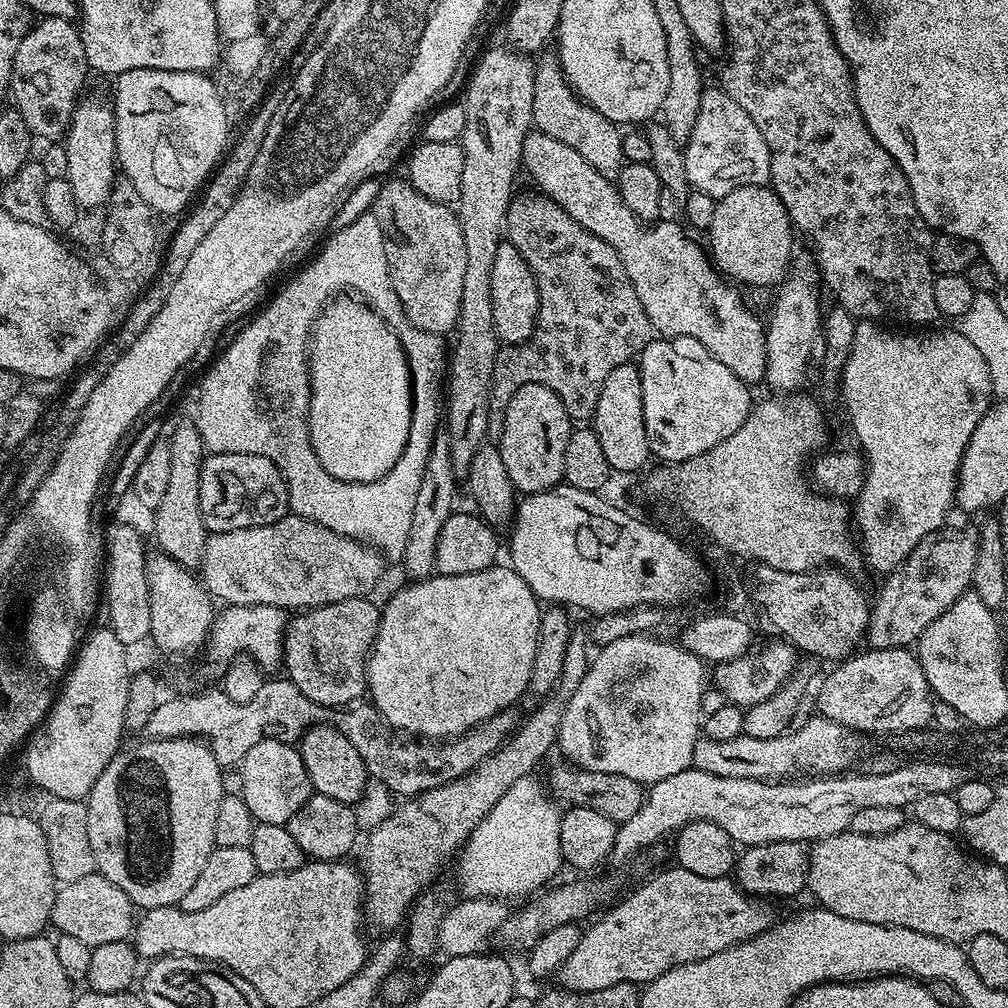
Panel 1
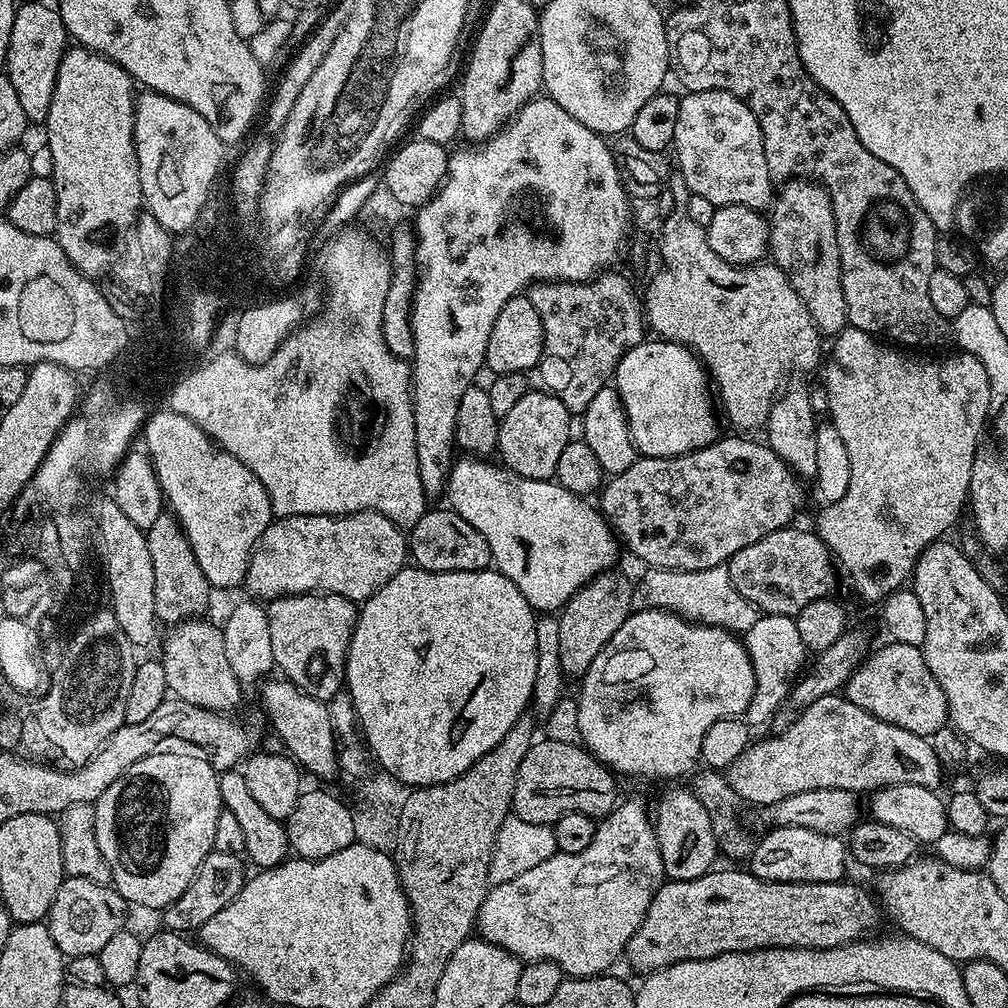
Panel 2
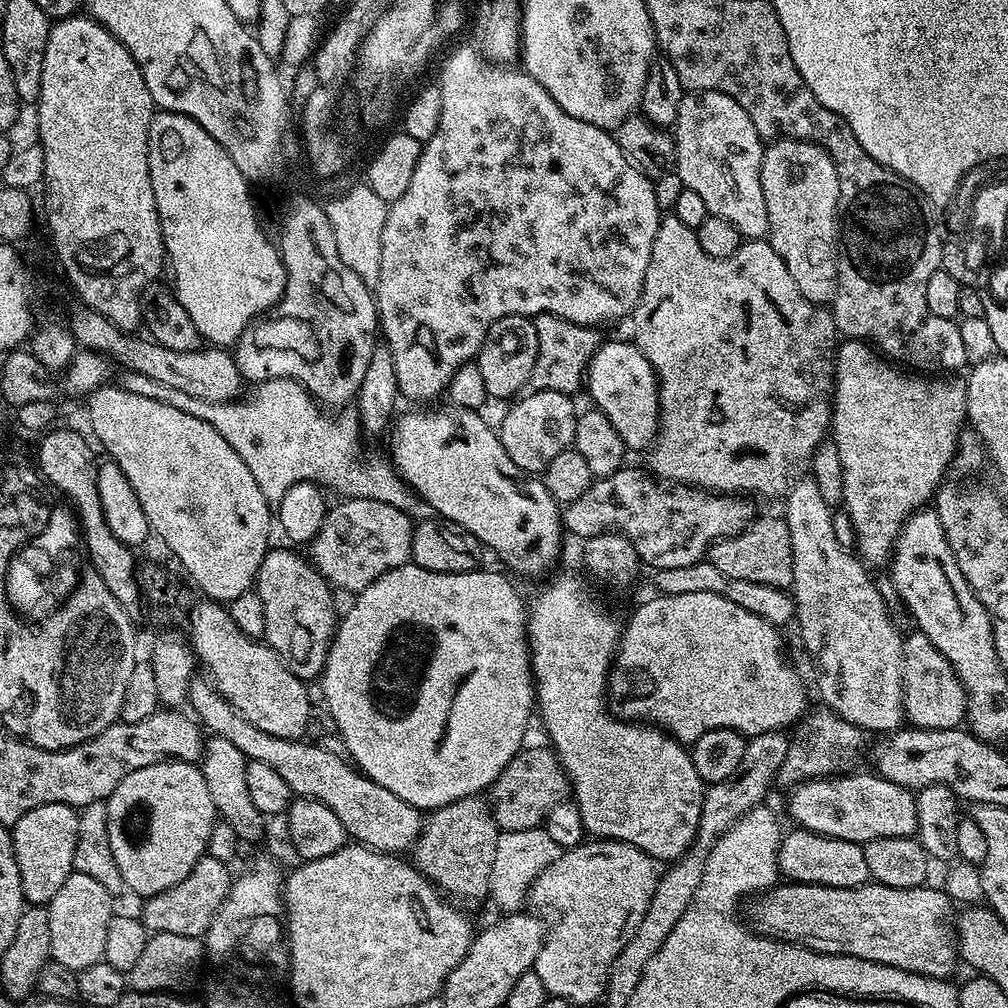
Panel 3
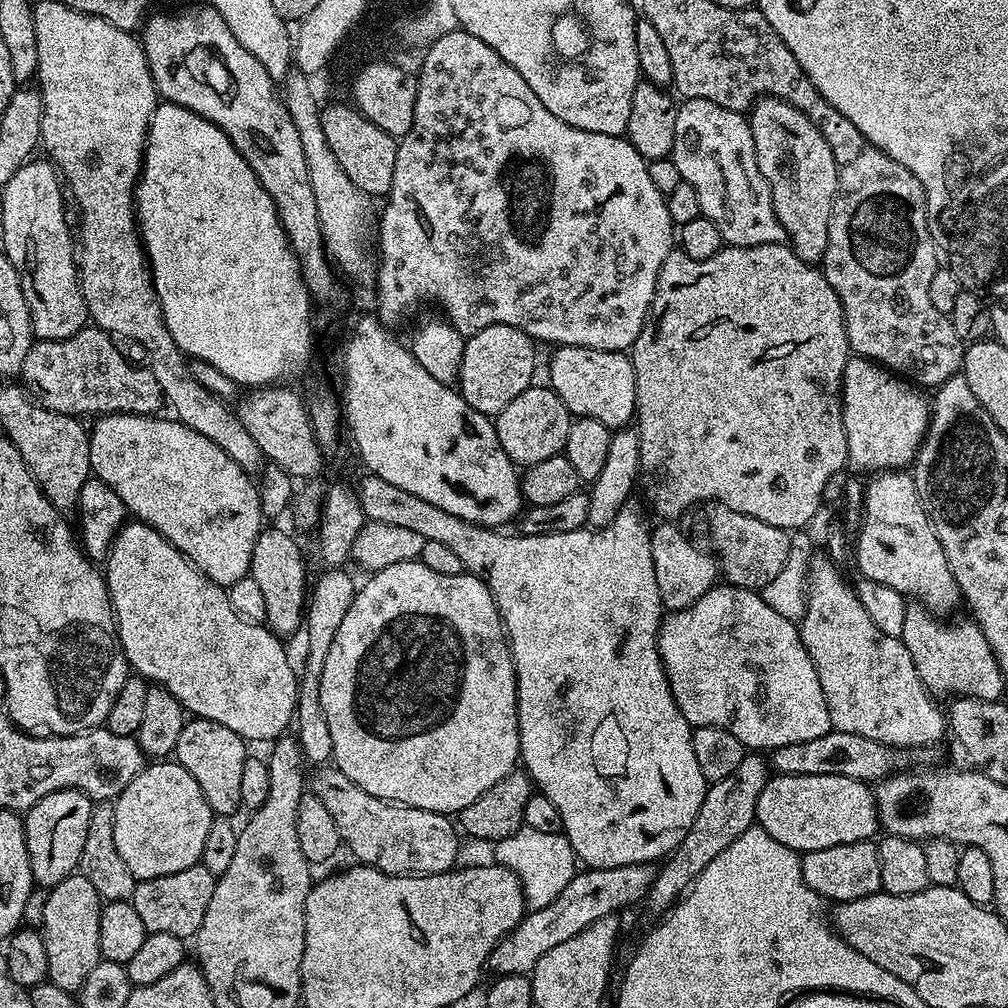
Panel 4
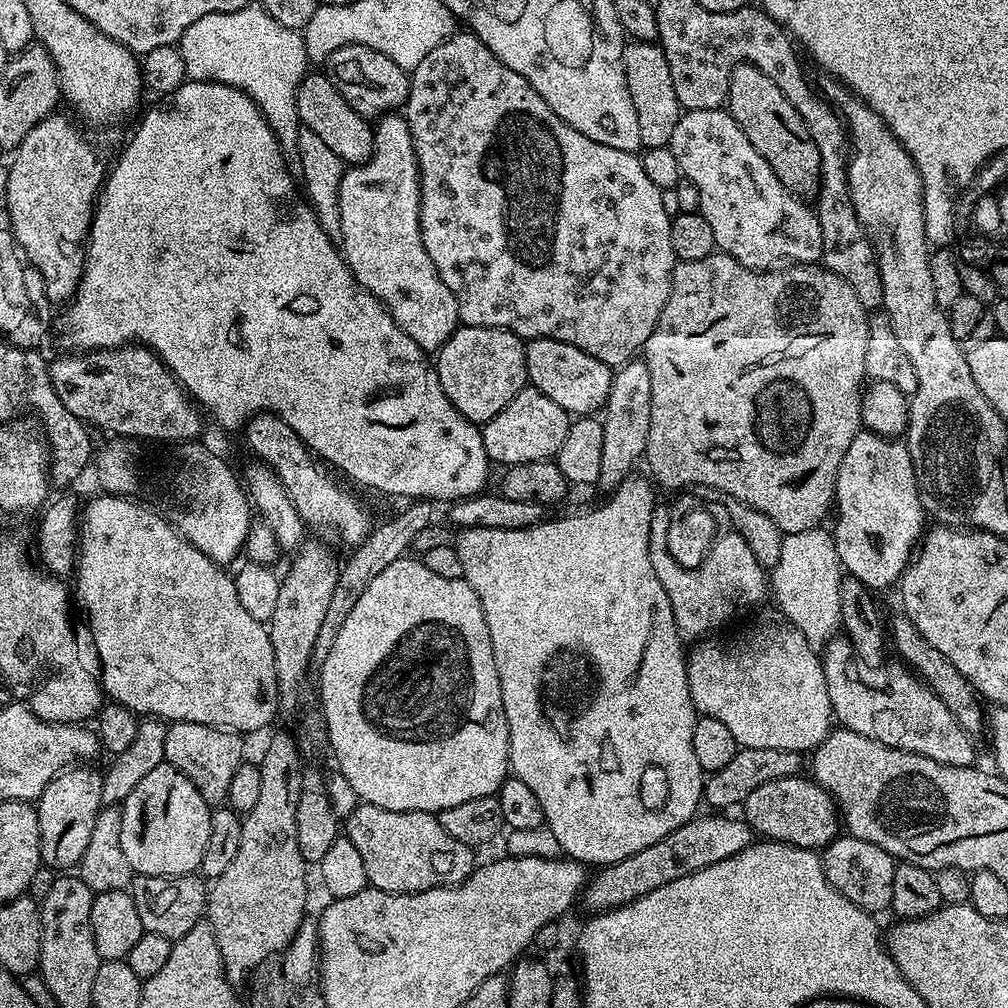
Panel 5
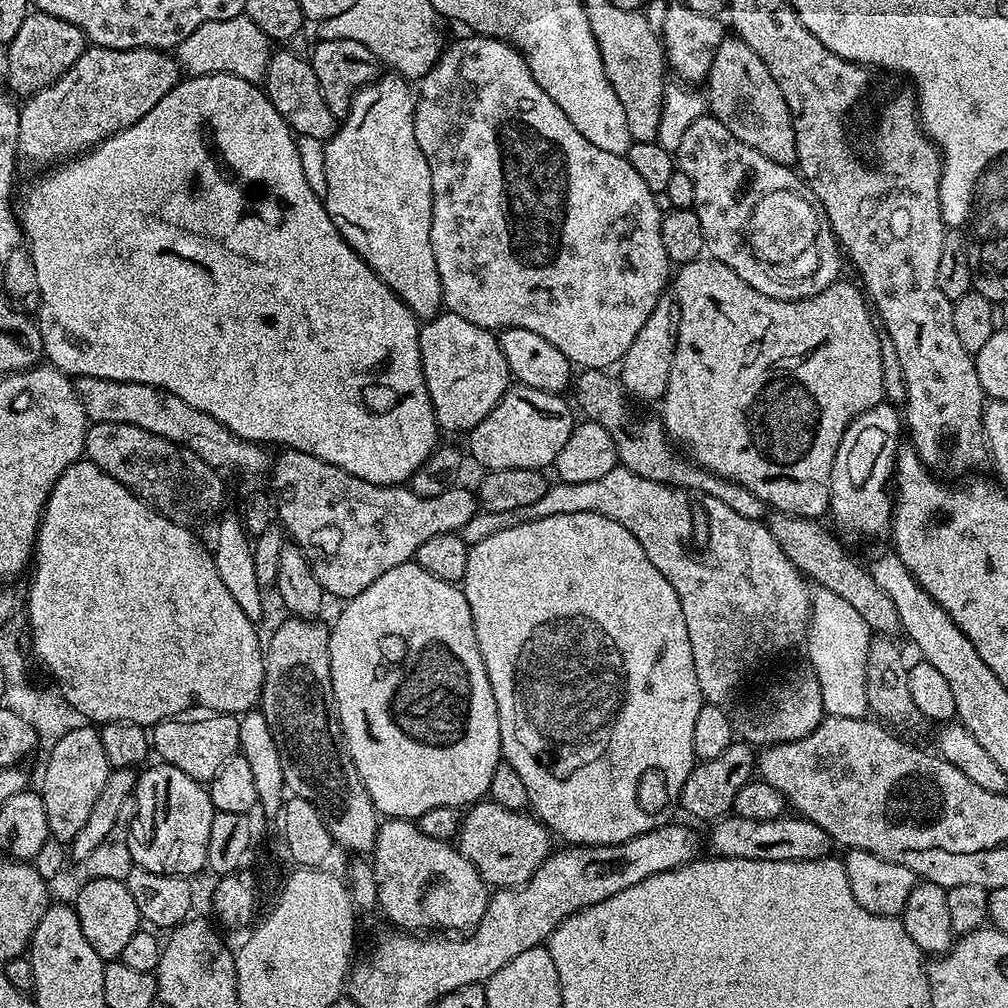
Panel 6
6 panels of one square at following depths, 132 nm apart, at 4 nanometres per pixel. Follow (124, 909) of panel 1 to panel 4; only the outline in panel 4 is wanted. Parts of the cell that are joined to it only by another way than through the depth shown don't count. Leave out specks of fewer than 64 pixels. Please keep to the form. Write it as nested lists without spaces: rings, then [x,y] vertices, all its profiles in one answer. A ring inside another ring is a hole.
[[[79,874],[67,876],[62,882],[47,889],[46,914],[42,925],[42,935],[46,946],[48,979],[62,990],[79,993],[82,982],[90,975],[90,970],[101,960],[98,946],[98,922],[102,901],[98,890],[91,882]]]

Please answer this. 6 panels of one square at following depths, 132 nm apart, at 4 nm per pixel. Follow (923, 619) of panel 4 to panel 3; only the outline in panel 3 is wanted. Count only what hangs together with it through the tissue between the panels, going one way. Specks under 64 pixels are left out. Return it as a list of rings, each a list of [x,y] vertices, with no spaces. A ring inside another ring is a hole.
[[[913,631],[913,636],[910,635],[904,641],[904,714],[907,723],[914,728],[925,728],[926,730],[950,730],[951,728],[961,727],[965,723],[968,714],[968,695],[962,686],[962,682],[958,678],[958,674],[954,670],[954,666],[950,666],[950,662],[938,650],[938,646],[934,646],[934,642],[930,642],[930,638],[924,635],[923,632]]]

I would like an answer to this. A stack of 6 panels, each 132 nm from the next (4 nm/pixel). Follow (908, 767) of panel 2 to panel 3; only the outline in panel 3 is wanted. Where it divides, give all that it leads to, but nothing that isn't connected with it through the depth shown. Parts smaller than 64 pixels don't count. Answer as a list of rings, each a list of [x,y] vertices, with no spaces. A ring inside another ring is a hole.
[[[809,711],[795,725],[791,733],[788,757],[780,767],[778,777],[779,783],[785,784],[785,789],[791,790],[798,784],[805,784],[808,780],[851,773],[857,767],[855,764],[859,762],[860,755],[864,752],[864,739],[866,739],[864,729],[846,722],[846,718],[842,718],[836,712],[819,711]]]

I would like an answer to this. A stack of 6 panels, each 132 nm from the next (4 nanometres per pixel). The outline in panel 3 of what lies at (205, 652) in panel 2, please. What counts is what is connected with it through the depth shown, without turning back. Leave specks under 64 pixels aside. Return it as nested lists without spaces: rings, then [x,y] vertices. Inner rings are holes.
[[[204,678],[193,679],[188,687],[186,704],[193,708],[191,711],[195,719],[211,735],[226,738],[226,742],[231,742],[238,750],[242,750],[247,760],[266,762],[266,766],[273,768],[286,782],[286,786],[290,786],[293,797],[322,802],[322,806],[334,810],[334,815],[339,818],[355,843],[373,848],[375,852],[393,854],[407,853],[415,844],[424,821],[421,811],[365,776],[339,751],[331,752],[320,744],[307,744],[307,739],[304,738],[274,738],[274,734],[258,730],[254,722],[250,722],[234,706],[230,706],[230,702],[226,702],[216,687]]]

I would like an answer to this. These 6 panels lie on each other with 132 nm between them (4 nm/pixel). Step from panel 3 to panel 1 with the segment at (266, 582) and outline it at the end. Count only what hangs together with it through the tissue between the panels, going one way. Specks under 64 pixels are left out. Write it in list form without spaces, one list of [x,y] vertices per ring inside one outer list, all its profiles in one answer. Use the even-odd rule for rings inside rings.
[[[359,596],[358,598],[346,598],[342,602],[334,602],[333,604],[327,604],[326,606],[310,608],[301,611],[299,614],[293,615],[291,619],[289,619],[288,630],[284,633],[284,658],[282,661],[282,668],[283,671],[288,671],[285,672],[287,679],[292,680],[294,682],[294,686],[298,686],[298,690],[302,690],[302,694],[306,694],[306,698],[310,698],[319,704],[324,704],[327,708],[331,708],[333,710],[359,701],[361,697],[365,695],[368,687],[368,656],[371,654],[372,647],[376,641],[378,626],[380,625],[381,611],[381,605],[379,603],[376,605],[375,602],[372,601],[372,598],[369,598],[368,596]]]

